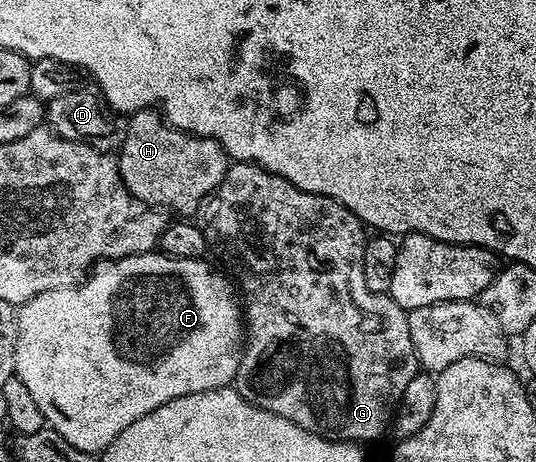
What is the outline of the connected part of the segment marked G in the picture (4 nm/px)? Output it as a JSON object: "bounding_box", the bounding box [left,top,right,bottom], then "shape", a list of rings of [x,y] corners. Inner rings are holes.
{"bounding_box":[197,161,421,443],"shape":[[[236,161],[228,164],[227,174],[221,179],[219,186],[212,191],[206,201],[200,204],[197,224],[201,235],[205,235],[210,256],[212,258],[215,256],[214,260],[233,278],[241,294],[242,308],[245,310],[243,358],[239,361],[239,370],[233,382],[238,393],[250,405],[261,407],[273,415],[281,415],[281,419],[289,419],[297,423],[297,427],[316,433],[318,437],[328,437],[331,441],[364,443],[363,441],[377,440],[386,429],[388,432],[393,410],[399,404],[399,396],[403,394],[405,387],[409,387],[409,379],[413,379],[416,373],[420,372],[421,366],[415,354],[413,339],[409,335],[405,310],[387,293],[374,293],[365,287],[365,273],[361,271],[361,259],[367,237],[365,226],[359,217],[353,215],[353,211],[349,211],[333,198],[301,191],[301,187],[289,183],[289,179],[262,169],[254,161]]]}

